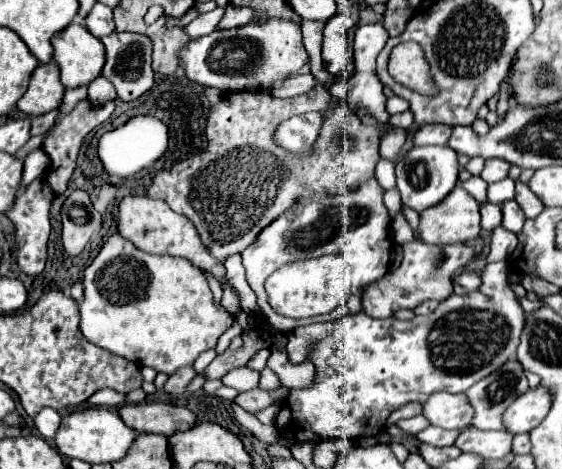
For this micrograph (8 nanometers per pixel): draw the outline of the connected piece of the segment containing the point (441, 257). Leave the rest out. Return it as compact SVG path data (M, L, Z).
M415 240L415 254L407 254L405 258L405 280L389 280L389 282L371 282L363 290L363 308L371 318L391 318L397 310L409 308L415 310L419 304L427 300L443 302L453 294L453 276L457 270L465 270L465 266L475 258L475 250L467 244L445 244L445 246L429 246L425 242Z

